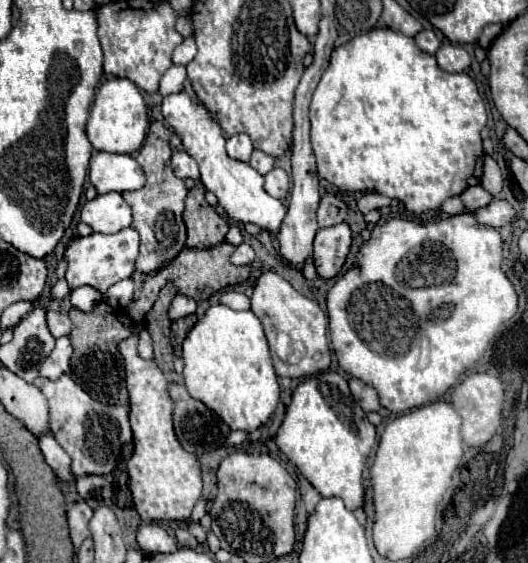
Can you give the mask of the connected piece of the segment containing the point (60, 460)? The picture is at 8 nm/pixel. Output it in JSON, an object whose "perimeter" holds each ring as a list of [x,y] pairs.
{"perimeter":[[[51,431],[39,435],[39,447],[41,447],[41,451],[43,451],[45,461],[47,461],[49,467],[57,473],[57,477],[61,477],[61,479],[65,479],[65,481],[75,479],[73,473],[71,473],[71,459],[69,459],[69,455],[63,451],[63,447],[55,441],[55,437],[53,437]]]}

